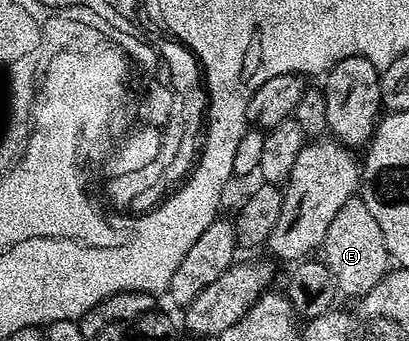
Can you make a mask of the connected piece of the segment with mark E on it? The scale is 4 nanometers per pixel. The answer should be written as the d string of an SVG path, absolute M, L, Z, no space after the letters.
M361 197L349 198L344 204L344 208L340 208L340 212L336 212L336 217L332 220L332 224L328 224L328 232L322 241L320 258L325 262L328 272L332 272L332 280L339 295L363 296L370 289L375 288L376 284L380 283L387 271L391 269L392 259L384 244L384 232L380 232L380 224L376 224L376 216L372 216L372 212L368 212L368 204L364 204Z

